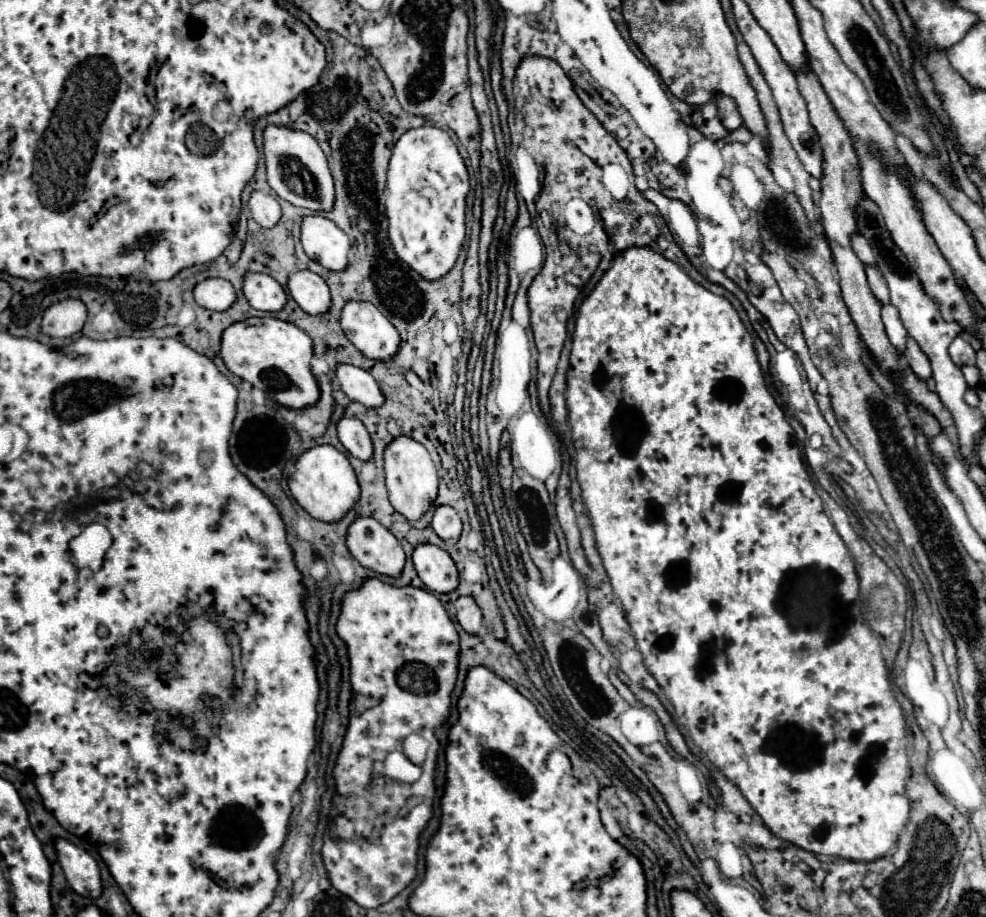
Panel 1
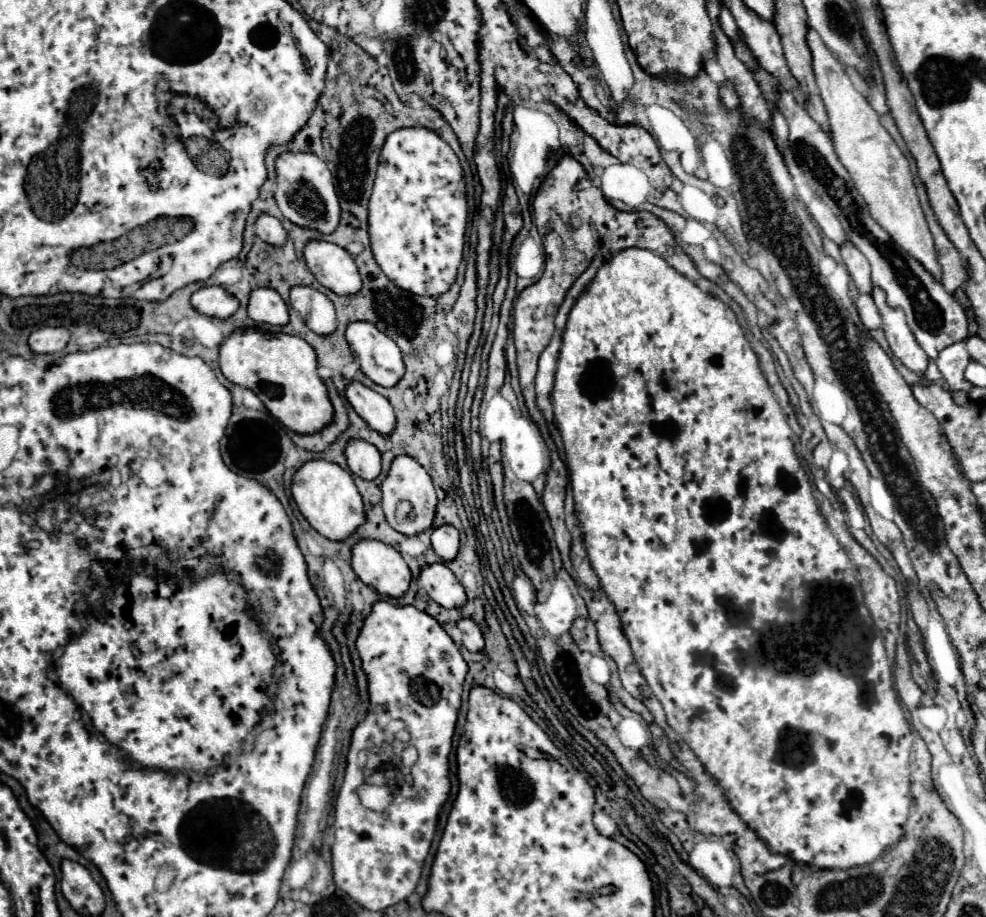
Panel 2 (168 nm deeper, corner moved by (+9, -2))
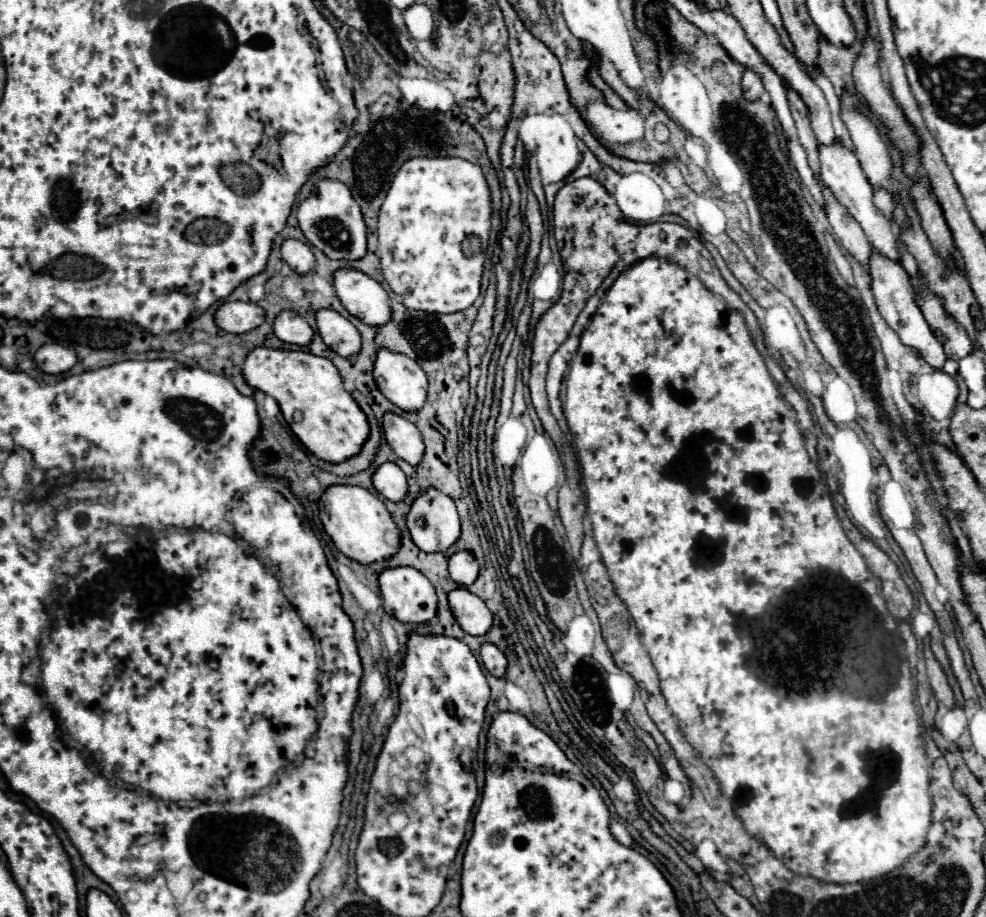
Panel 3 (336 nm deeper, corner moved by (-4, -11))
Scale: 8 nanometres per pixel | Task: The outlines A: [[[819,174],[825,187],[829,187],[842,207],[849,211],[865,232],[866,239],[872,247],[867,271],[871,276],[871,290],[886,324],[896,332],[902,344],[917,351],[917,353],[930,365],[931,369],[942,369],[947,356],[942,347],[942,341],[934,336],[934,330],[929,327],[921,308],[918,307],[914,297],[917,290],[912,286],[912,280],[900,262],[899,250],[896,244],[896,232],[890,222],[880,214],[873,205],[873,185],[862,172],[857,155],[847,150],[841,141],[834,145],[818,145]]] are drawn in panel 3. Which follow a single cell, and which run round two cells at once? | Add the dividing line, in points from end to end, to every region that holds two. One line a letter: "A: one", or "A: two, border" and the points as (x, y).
A: two, border (872, 249), (887, 258), (899, 260)

